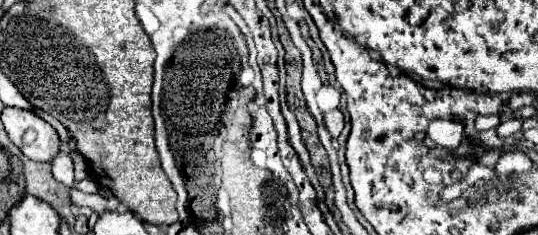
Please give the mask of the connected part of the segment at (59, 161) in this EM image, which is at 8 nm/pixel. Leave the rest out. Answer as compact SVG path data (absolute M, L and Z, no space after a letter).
M58 154L58 156L52 160L52 176L54 176L60 184L72 188L72 186L74 186L74 164L72 164L72 158L66 156L66 154Z

